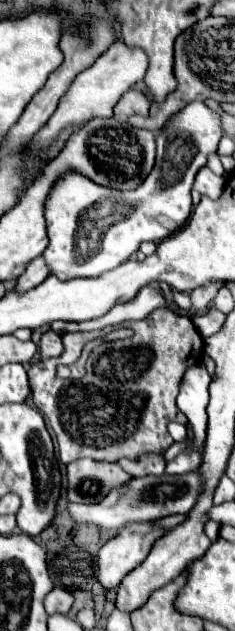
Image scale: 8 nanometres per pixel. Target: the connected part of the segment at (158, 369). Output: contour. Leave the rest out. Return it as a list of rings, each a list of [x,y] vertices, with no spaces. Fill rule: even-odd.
[[[156,310],[146,320],[140,322],[123,322],[116,326],[108,326],[102,330],[89,332],[70,332],[61,336],[64,344],[64,352],[53,358],[40,358],[32,368],[28,370],[30,388],[34,406],[50,420],[50,426],[58,438],[60,448],[60,460],[64,464],[70,464],[80,458],[92,458],[92,460],[106,460],[106,462],[118,462],[120,458],[138,460],[142,454],[164,454],[172,446],[172,438],[168,434],[168,422],[182,422],[186,424],[186,416],[176,406],[176,396],[180,388],[180,380],[184,372],[198,364],[198,356],[204,356],[204,340],[194,328],[190,318],[178,318],[170,310]],[[119,328],[132,328],[134,336],[128,340],[116,340],[108,344],[100,344],[92,350],[88,364],[86,364],[86,376],[82,380],[60,380],[56,376],[56,368],[59,365],[74,363],[81,355],[83,347],[90,341],[105,336],[109,332]]]

